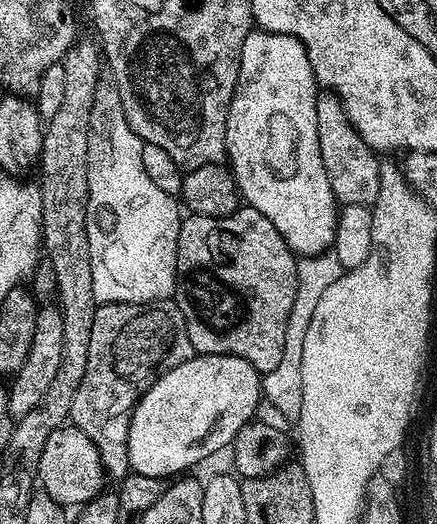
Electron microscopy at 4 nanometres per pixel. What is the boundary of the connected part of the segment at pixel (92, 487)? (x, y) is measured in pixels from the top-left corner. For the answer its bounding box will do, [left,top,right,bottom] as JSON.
[37,423,107,507]

